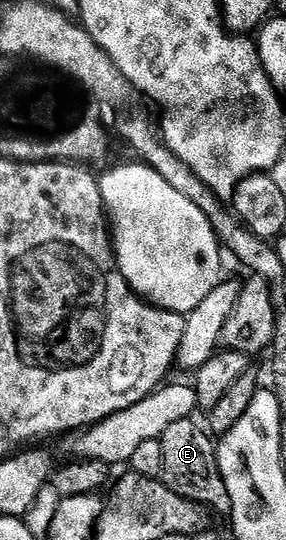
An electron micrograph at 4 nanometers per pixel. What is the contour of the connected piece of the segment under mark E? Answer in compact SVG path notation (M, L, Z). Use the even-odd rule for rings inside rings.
M193 418L176 421L176 425L168 425L168 429L164 429L161 438L164 449L161 478L166 486L189 499L191 503L200 503L215 512L216 510L225 512L229 508L230 498L222 475L218 472L215 440L201 426L198 428L194 422Z

